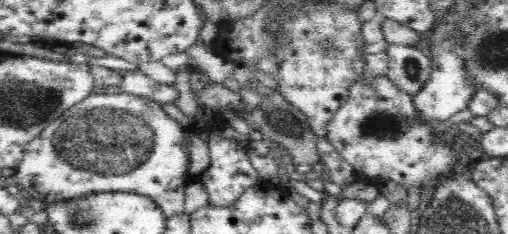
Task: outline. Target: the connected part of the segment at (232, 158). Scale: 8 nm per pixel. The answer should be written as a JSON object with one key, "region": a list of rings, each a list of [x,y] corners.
{"region":[[[212,133],[205,144],[210,151],[210,165],[198,180],[208,193],[208,206],[233,205],[246,192],[246,189],[259,183],[258,173],[250,163],[247,151],[233,138],[227,139]]]}

